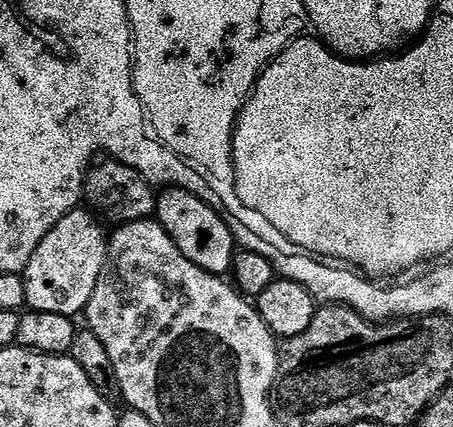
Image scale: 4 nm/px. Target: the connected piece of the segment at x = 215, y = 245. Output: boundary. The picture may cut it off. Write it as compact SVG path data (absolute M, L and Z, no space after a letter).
M163 189L157 193L157 211L155 219L171 235L175 247L195 267L203 267L203 271L225 275L233 268L235 242L224 219L215 212L203 199L199 199L191 191L182 189Z

